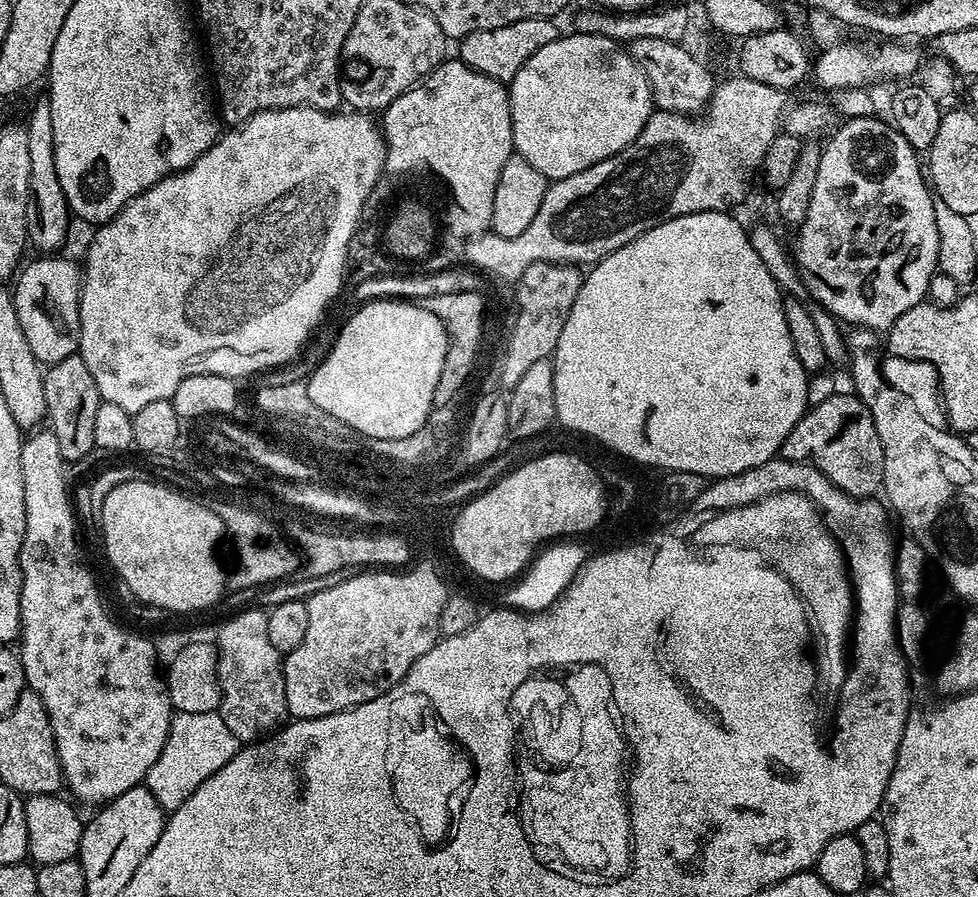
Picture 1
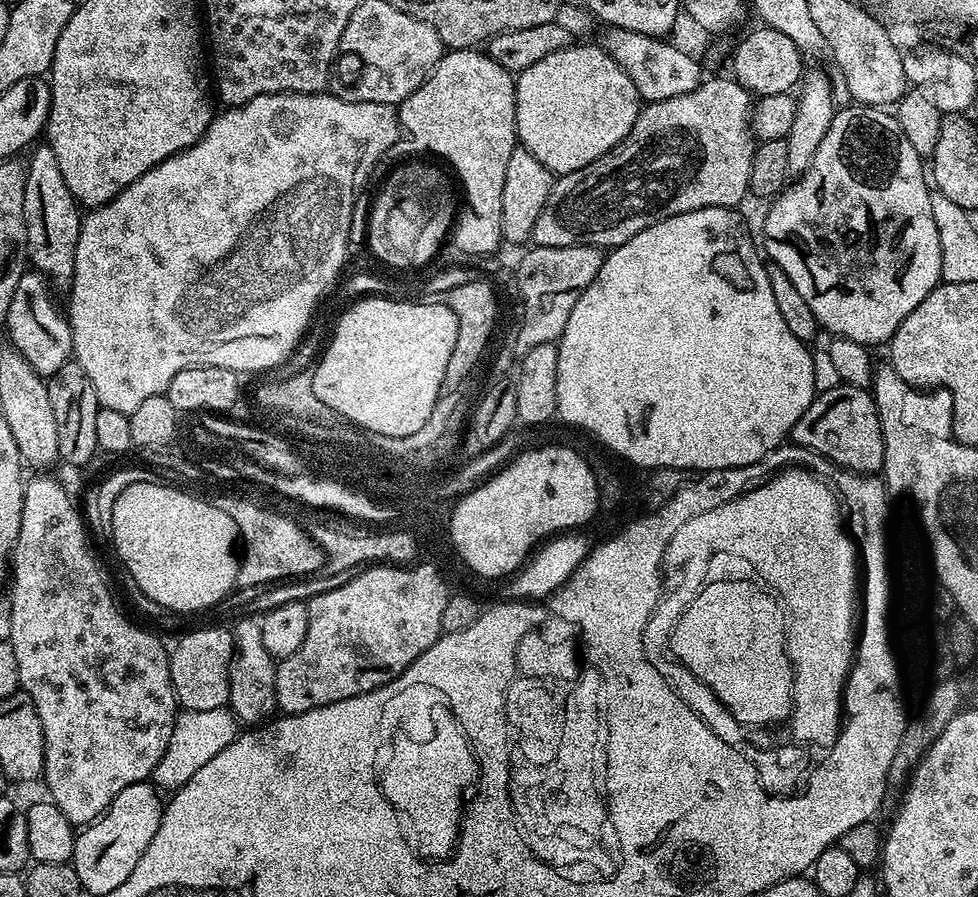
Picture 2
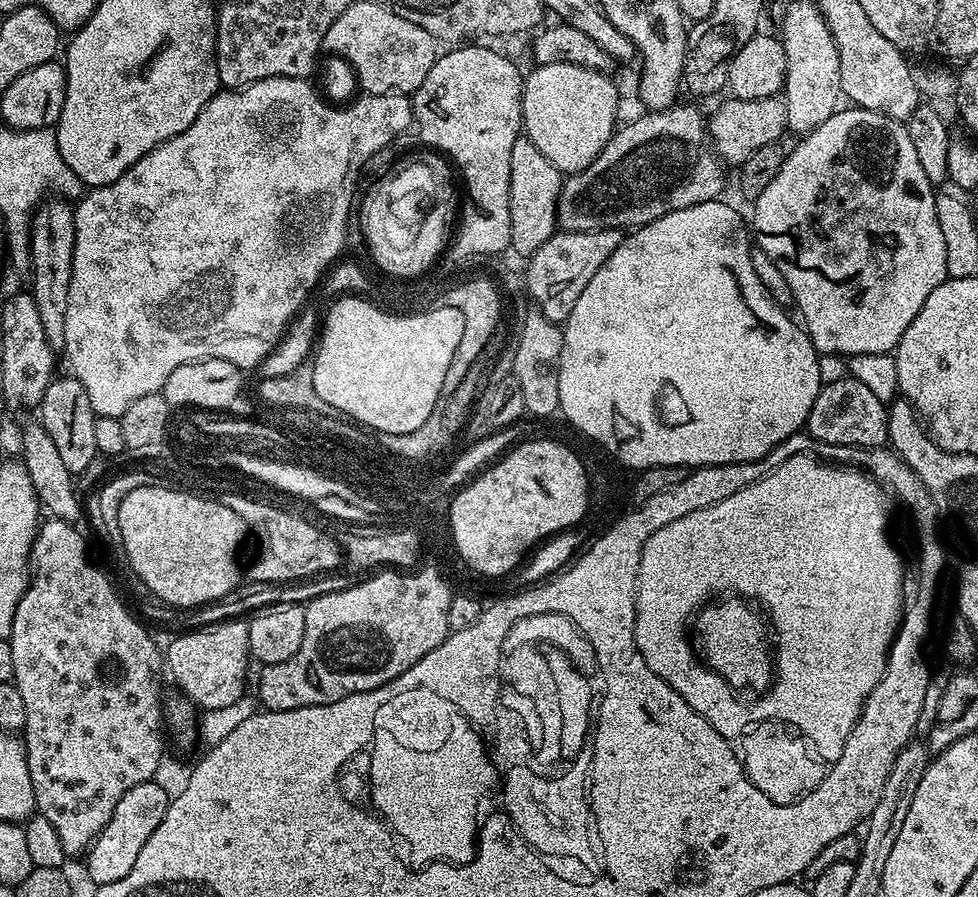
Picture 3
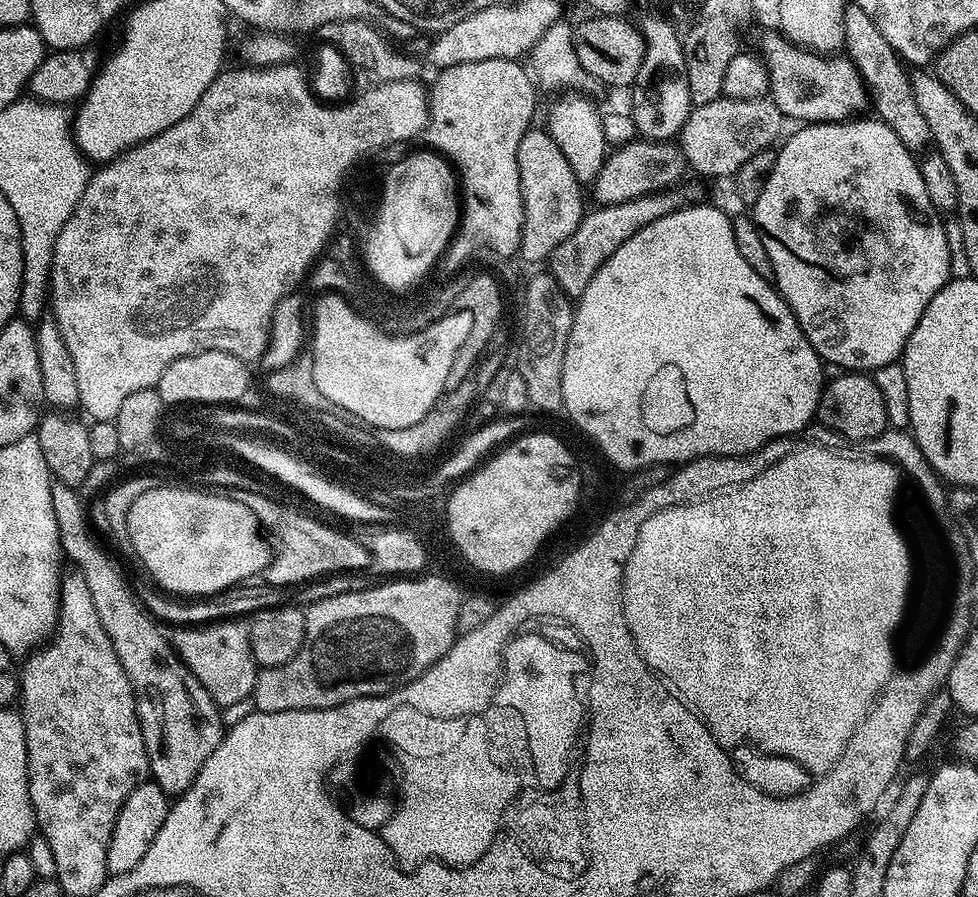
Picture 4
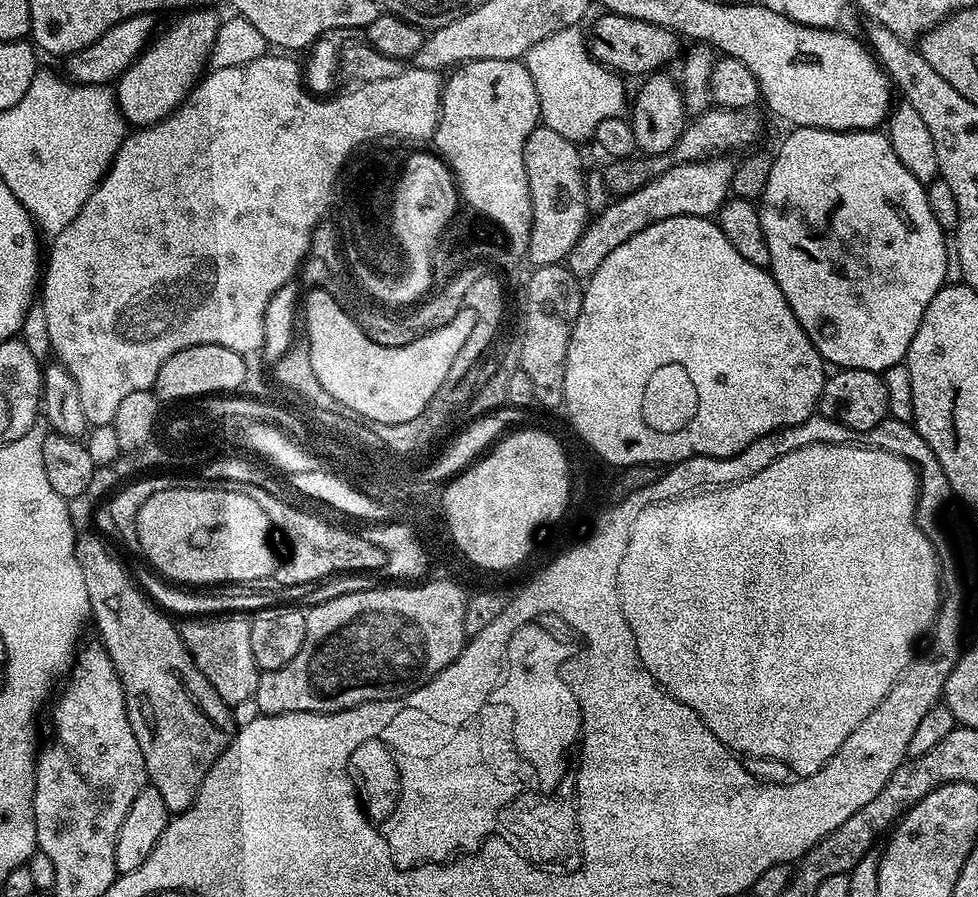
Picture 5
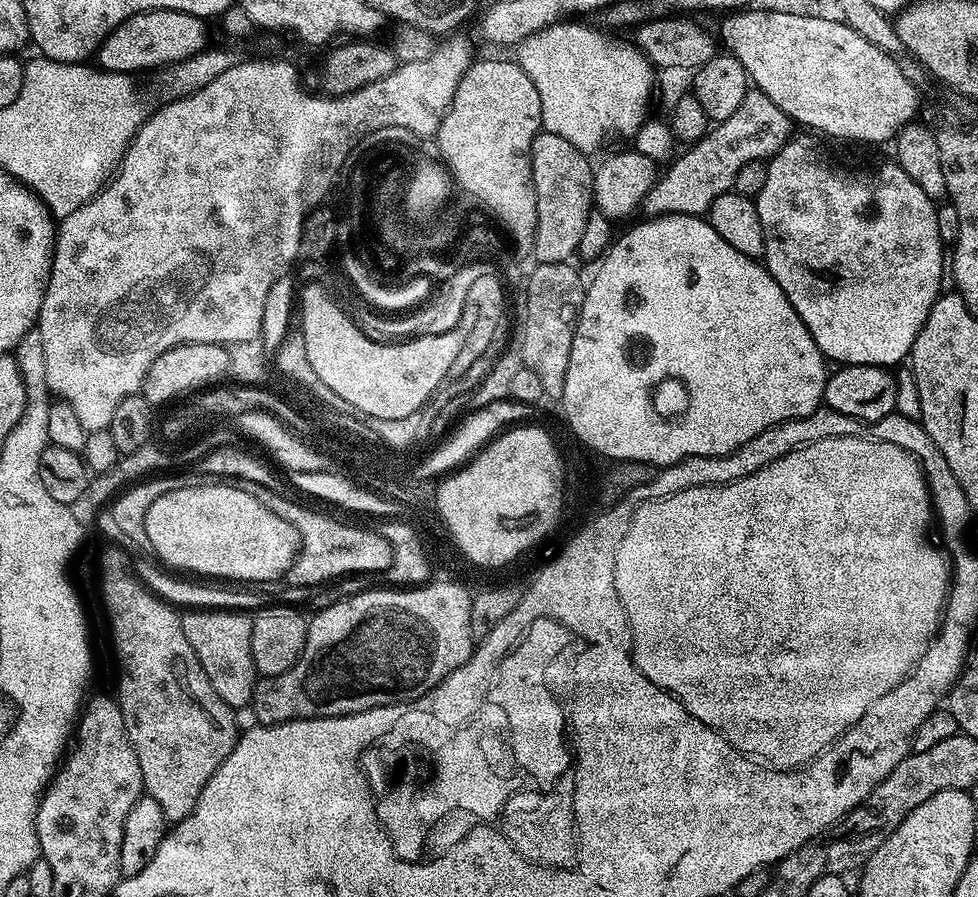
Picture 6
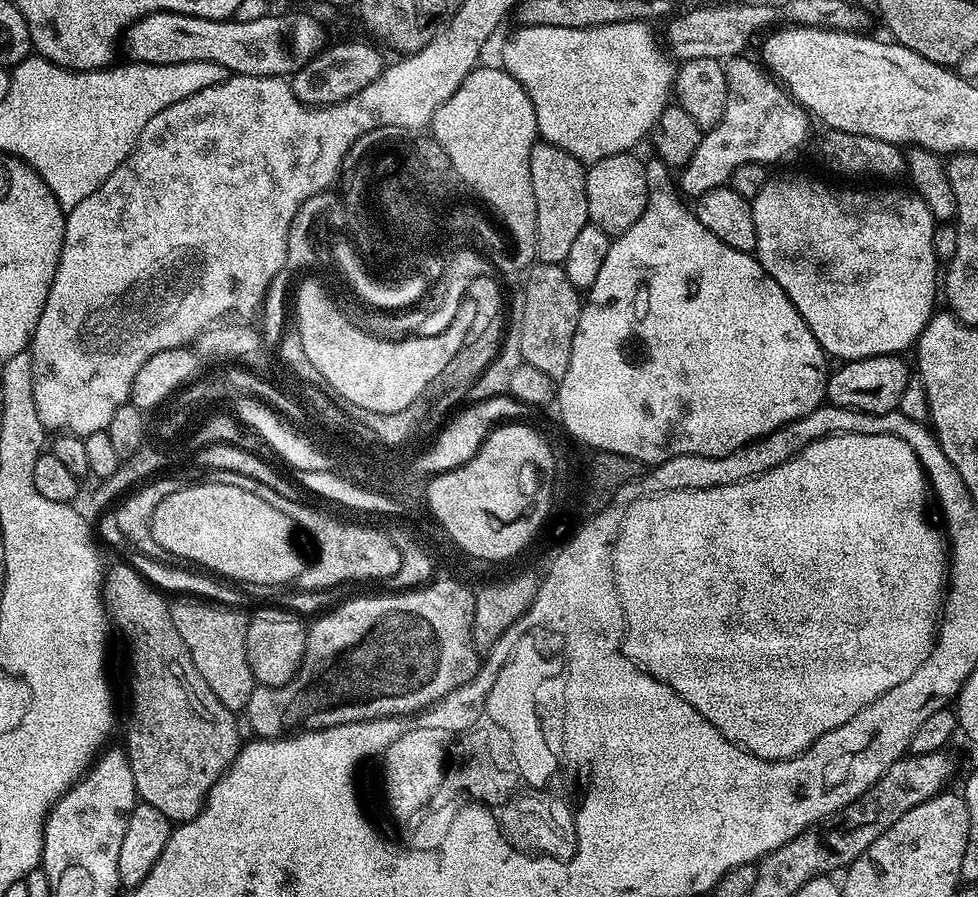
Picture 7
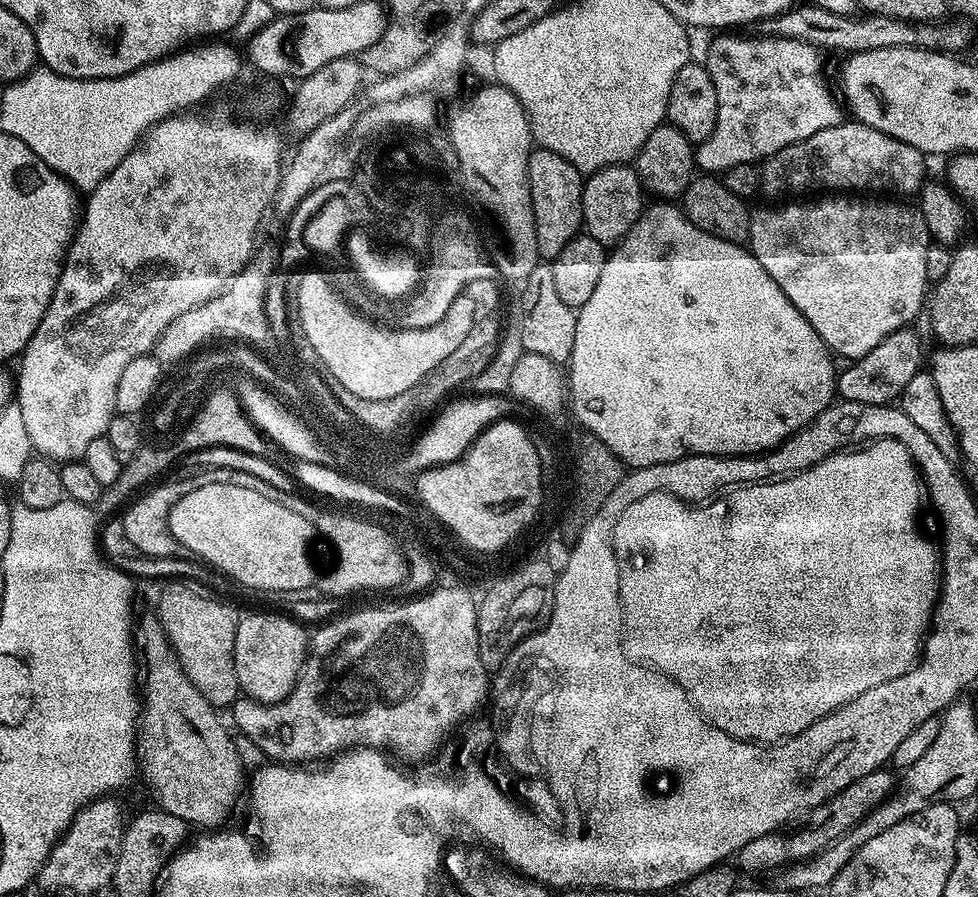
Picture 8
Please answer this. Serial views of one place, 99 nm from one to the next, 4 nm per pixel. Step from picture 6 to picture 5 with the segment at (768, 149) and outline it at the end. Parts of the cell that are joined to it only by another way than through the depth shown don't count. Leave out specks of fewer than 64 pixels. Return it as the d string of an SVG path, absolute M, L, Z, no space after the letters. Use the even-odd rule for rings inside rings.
M705 158L684 163L673 163L659 176L653 176L640 188L621 195L612 204L605 203L591 217L584 232L574 242L574 250L570 250L566 266L578 278L587 278L626 242L626 238L634 238L646 226L654 226L654 222L665 220L671 216L706 216L719 213L721 204L729 199L732 187L733 161L718 160L722 158Z

